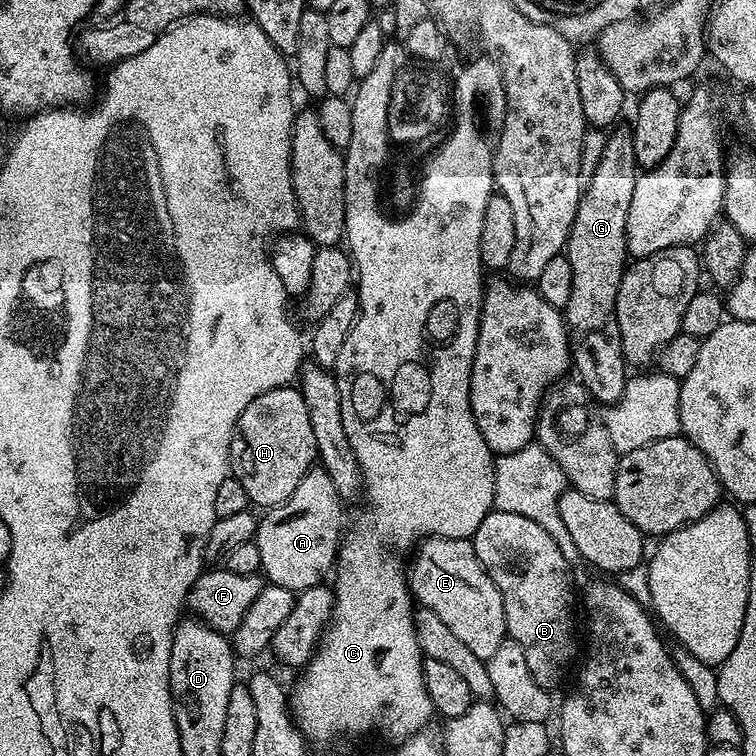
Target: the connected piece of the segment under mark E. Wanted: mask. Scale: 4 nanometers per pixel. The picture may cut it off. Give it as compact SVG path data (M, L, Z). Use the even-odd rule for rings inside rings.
M429 536L419 541L414 555L406 572L413 597L423 607L434 610L461 642L466 642L480 660L487 662L508 636L506 610L498 586L494 586L482 562L478 562L471 539Z

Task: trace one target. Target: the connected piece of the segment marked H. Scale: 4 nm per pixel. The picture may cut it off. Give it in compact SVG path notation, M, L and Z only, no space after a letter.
M299 387L266 390L266 394L258 394L258 398L254 398L254 402L250 402L246 410L242 410L236 423L236 432L232 435L230 468L234 473L234 479L242 482L249 501L257 509L277 508L282 502L286 502L286 498L294 494L298 482L302 482L304 475L314 467L317 460L314 426L310 426L310 410L306 410L306 402L302 398Z

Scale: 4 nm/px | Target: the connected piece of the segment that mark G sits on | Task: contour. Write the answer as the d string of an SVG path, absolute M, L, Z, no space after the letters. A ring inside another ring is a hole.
M620 127L611 129L602 158L587 177L580 197L566 245L574 286L570 290L570 302L562 309L568 326L571 367L580 375L578 380L583 391L589 392L603 406L617 404L630 379L630 368L622 350L622 334L618 330L616 303L618 286L630 260L626 246L626 214L630 214L630 198L634 198L638 165L634 158L632 129Z

